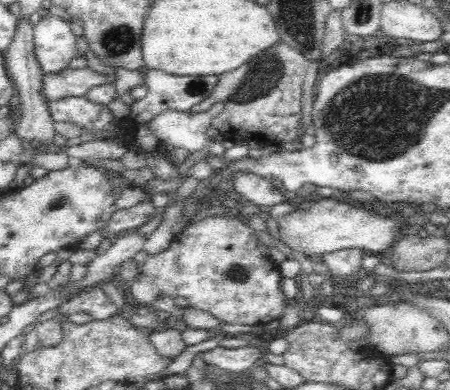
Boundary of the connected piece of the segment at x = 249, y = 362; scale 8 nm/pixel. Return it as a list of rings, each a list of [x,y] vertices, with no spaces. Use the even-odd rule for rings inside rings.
[[[218,346],[214,350],[198,354],[204,364],[209,367],[218,367],[229,373],[241,373],[252,369],[261,358],[258,348],[222,348]]]

